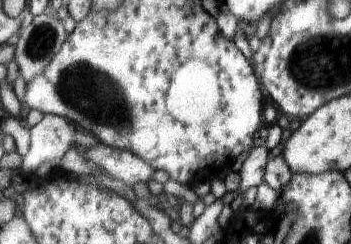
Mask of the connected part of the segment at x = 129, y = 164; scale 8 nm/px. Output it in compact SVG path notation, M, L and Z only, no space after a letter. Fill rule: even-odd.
M100 144L96 148L84 150L84 154L94 161L103 172L119 178L131 185L147 182L154 176L153 166L131 150Z

